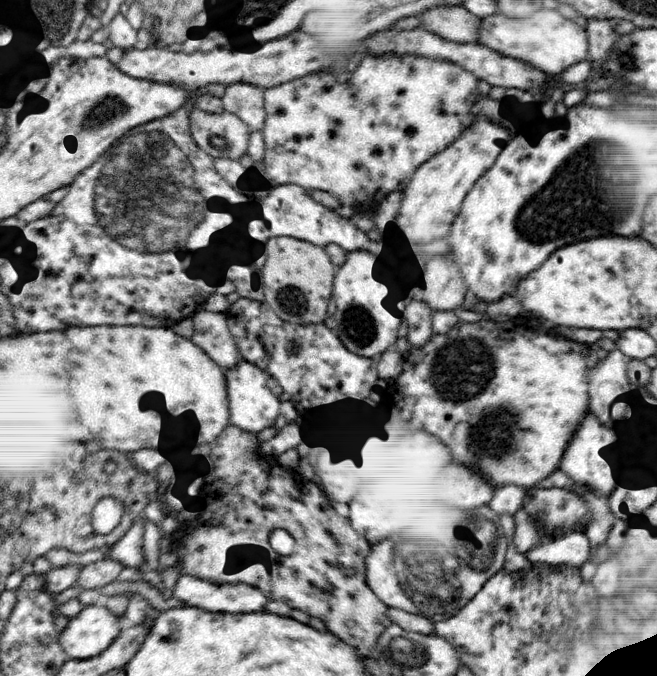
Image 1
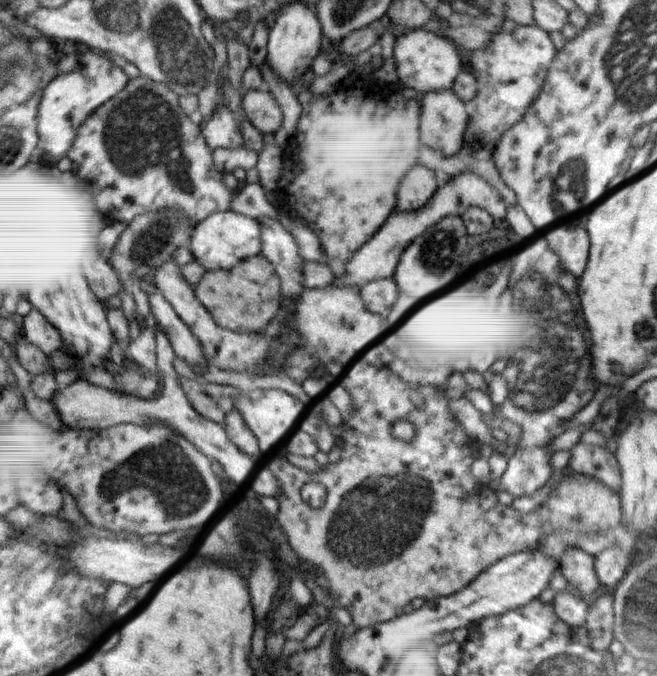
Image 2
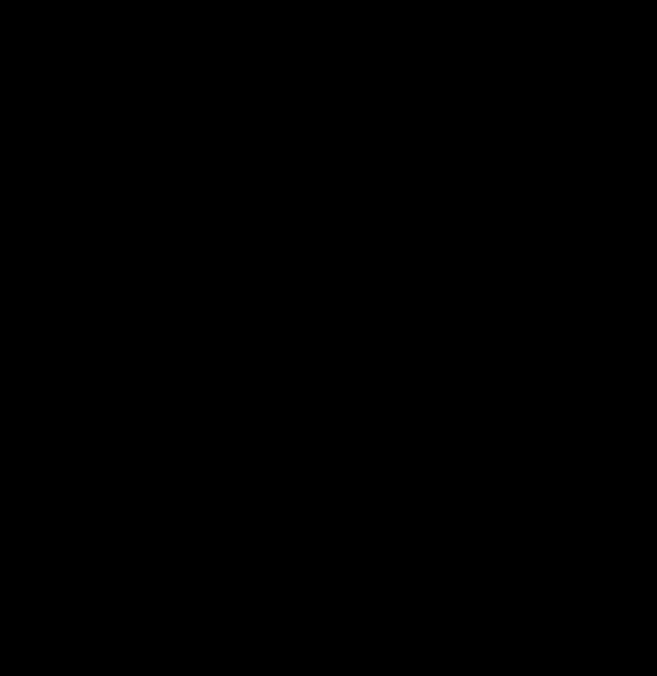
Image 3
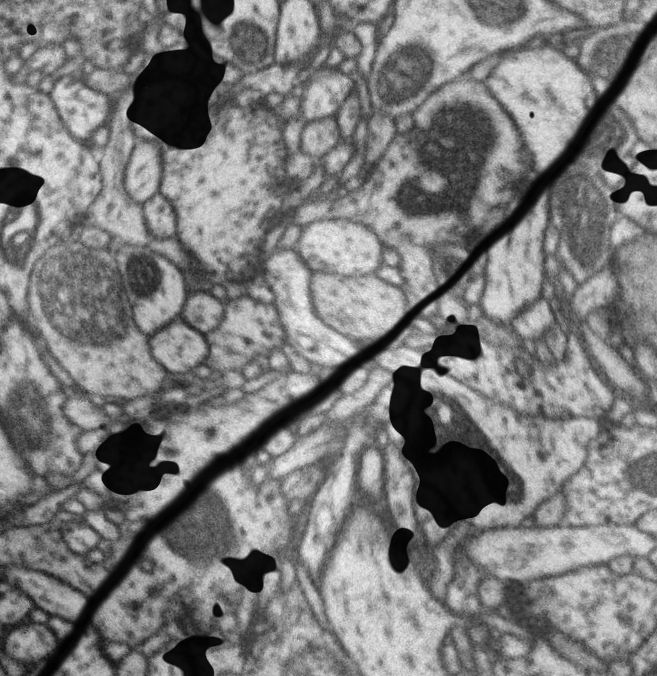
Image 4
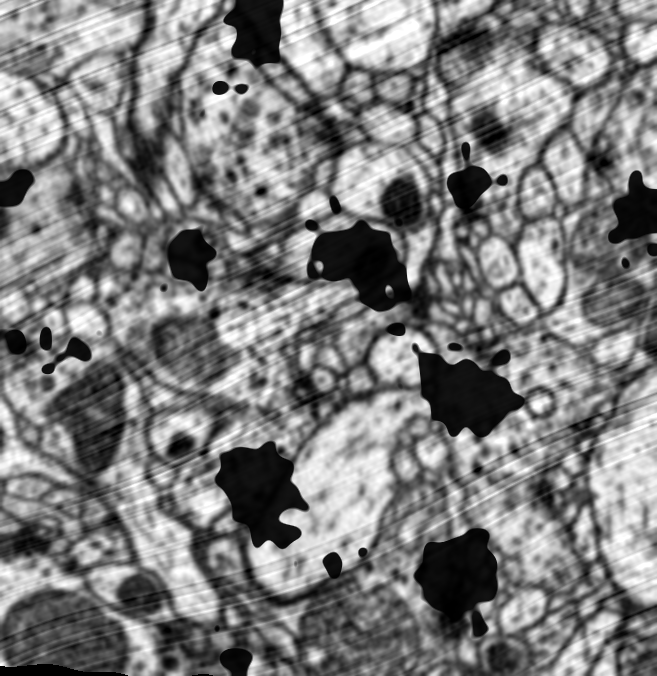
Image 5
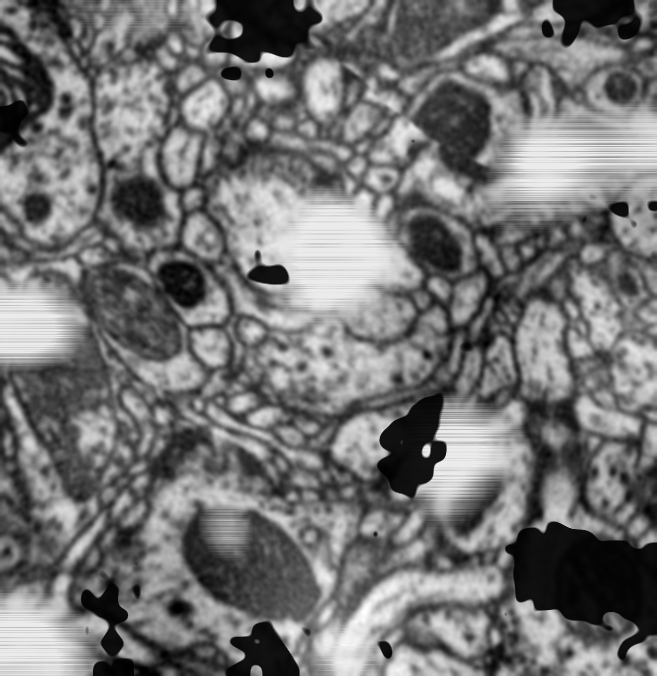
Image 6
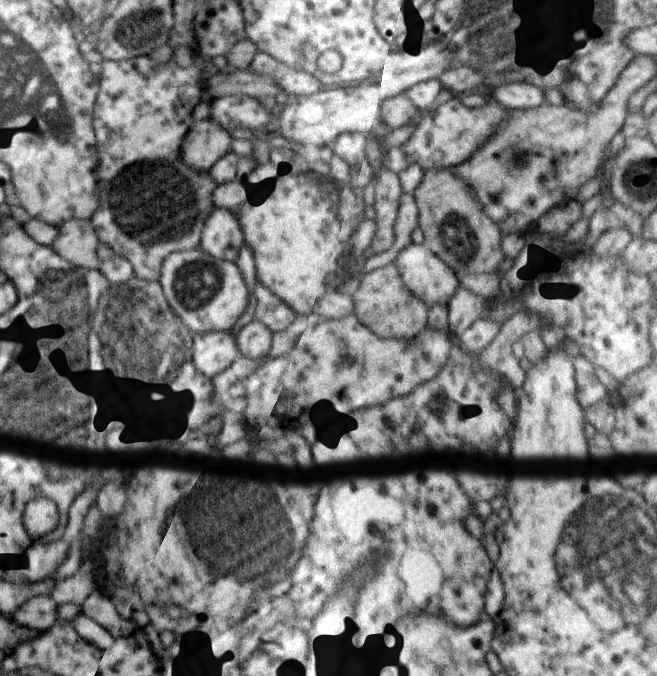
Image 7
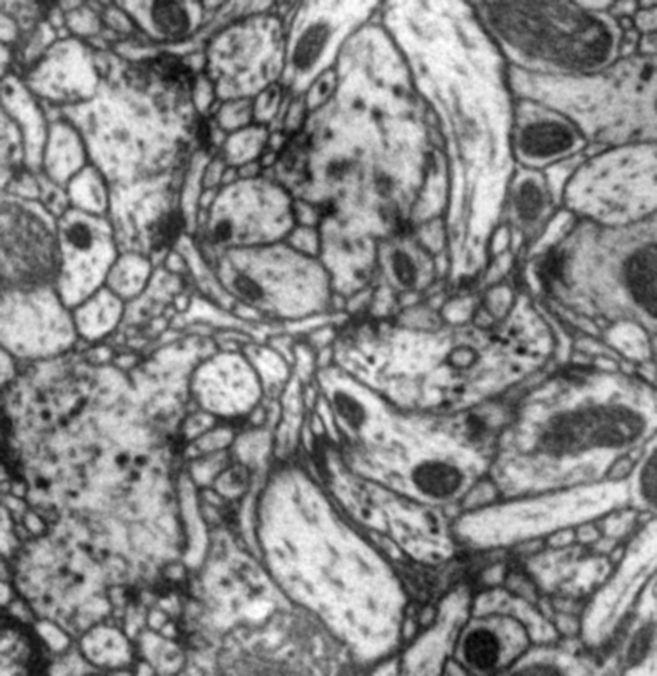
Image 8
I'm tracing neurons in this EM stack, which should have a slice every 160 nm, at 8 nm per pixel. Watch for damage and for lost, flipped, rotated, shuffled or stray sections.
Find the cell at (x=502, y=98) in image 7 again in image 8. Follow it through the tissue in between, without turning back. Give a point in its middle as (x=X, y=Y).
(x=450, y=54)

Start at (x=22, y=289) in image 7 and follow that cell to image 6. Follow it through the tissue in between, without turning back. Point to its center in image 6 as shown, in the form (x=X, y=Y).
(x=60, y=391)

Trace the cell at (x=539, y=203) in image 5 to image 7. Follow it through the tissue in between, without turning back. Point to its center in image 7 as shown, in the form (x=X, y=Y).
(x=222, y=236)

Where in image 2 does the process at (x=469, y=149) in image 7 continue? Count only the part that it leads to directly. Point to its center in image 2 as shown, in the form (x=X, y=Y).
(x=220, y=130)

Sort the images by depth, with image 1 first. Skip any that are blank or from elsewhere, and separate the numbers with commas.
1, 5, 8, 4, 2, 6, 7

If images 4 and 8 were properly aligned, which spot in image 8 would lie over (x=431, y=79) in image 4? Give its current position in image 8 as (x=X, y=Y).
(x=344, y=31)

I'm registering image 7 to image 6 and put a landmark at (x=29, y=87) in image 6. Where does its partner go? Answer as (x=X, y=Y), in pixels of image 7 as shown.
(x=24, y=77)

